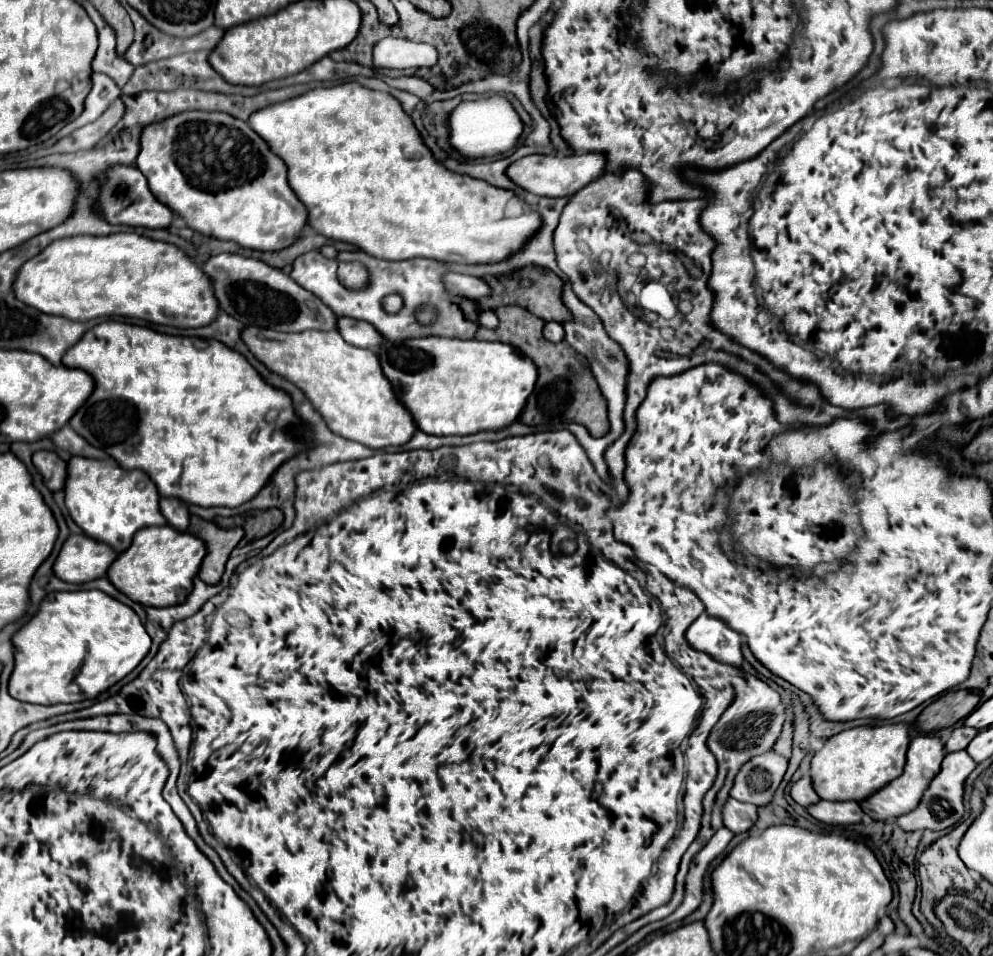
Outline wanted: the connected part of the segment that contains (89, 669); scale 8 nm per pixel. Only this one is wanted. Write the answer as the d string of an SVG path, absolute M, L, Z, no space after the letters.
M53 591L41 601L39 611L15 633L13 643L15 667L9 679L9 695L27 703L55 705L63 703L63 689L67 687L79 691L73 695L81 695L85 699L95 699L95 695L107 691L143 661L149 653L151 637L147 637L143 623L131 607L103 591Z

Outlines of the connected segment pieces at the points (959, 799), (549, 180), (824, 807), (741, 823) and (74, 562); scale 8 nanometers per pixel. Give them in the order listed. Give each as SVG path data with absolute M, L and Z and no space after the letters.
M957 751L957 753L947 753L945 759L943 759L943 765L941 765L941 771L939 775L931 781L929 789L925 791L921 803L917 809L913 809L911 813L903 815L897 819L897 825L903 829L903 831L925 831L925 829L931 829L931 831L943 831L943 829L949 829L953 827L965 813L965 805L963 805L963 783L965 779L969 777L969 773L977 767L977 763L969 757L967 751Z
M573 153L565 157L557 155L529 155L507 167L507 177L525 191L541 197L571 197L575 191L595 181L605 171L605 157L601 153Z
M819 801L807 807L807 811L827 825L853 825L863 819L863 809L857 801Z
M733 797L727 799L727 803L723 807L723 823L727 829L731 829L733 833L743 833L755 821L757 821L757 807L755 805L737 801Z
M69 535L53 563L53 573L67 583L87 583L103 577L115 557L117 553L105 543L87 535Z

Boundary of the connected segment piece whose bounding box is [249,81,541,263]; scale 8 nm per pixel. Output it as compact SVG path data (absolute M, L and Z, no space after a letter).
M349 81L349 83L337 85L337 87L327 87L327 89L317 87L317 89L303 93L303 95L297 95L295 99L267 105L249 117L249 125L261 139L267 139L267 145L271 147L271 151L275 151L275 155L281 155L281 159L287 163L289 185L295 191L297 199L301 203L305 203L305 207L307 207L307 225L313 231L325 235L327 239L351 243L371 257L379 257L385 261L399 261L399 259L409 259L409 257L427 257L427 259L453 261L453 263L495 263L495 261L505 259L513 251L519 251L523 247L523 243L541 225L539 213L535 213L529 205L517 201L511 191L497 189L497 187L491 187L489 183L483 183L483 181L473 179L469 175L459 175L459 173L451 173L449 169L445 169L439 161L435 161L431 151L423 145L419 131L415 129L411 117L405 115L399 101L395 97L383 93L383 91L367 89L367 87L359 85L357 81Z

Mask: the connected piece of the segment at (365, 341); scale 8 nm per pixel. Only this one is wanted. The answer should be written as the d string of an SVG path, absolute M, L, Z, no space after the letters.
M337 317L339 319L339 335L355 345L355 347L363 347L363 349L371 349L375 351L383 337L375 331L375 327L371 327L371 323L367 321L359 321L359 319L351 319L351 317Z

